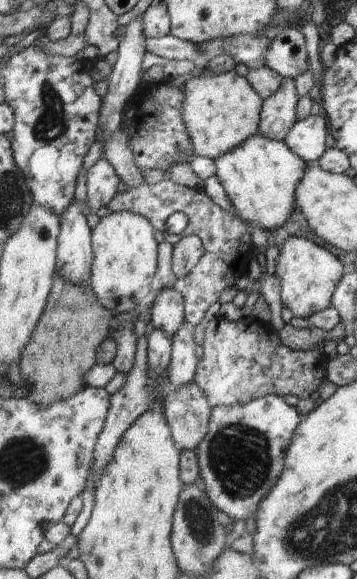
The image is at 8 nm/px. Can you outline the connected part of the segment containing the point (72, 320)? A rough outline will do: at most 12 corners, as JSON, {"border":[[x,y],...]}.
{"border":[[56,271],[19,369],[40,407],[86,386],[113,312]]}

